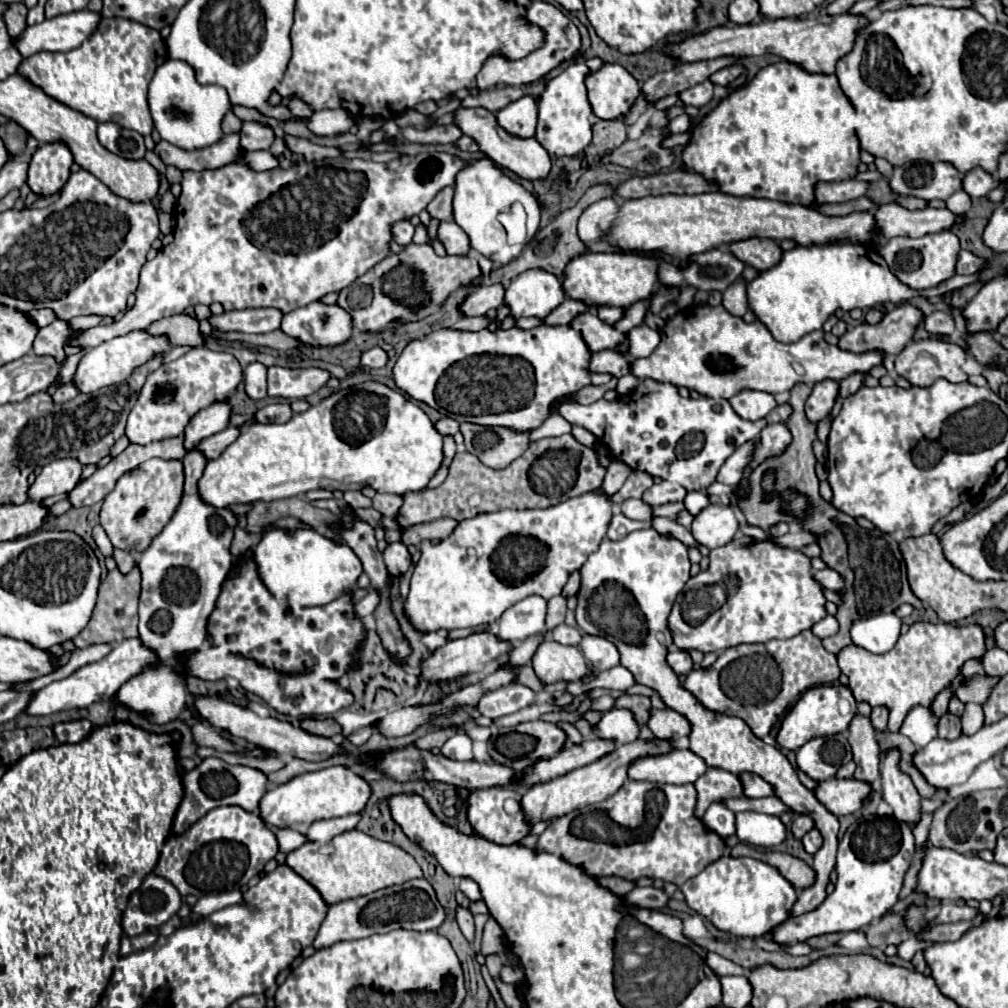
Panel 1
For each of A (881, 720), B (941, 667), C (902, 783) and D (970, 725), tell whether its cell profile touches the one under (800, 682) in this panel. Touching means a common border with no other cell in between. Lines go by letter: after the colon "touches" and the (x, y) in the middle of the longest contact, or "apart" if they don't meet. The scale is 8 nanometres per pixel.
A: apart
B: touches (837, 664)
C: apart
D: apart

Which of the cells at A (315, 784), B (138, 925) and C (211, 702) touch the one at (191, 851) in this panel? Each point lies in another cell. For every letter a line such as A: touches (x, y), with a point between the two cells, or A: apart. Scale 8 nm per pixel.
A: touches (265, 820)
B: touches (170, 882)
C: apart

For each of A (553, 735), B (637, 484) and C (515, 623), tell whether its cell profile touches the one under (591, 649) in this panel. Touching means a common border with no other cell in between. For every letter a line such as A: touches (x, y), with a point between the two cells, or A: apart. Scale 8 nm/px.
A: apart
B: apart
C: apart

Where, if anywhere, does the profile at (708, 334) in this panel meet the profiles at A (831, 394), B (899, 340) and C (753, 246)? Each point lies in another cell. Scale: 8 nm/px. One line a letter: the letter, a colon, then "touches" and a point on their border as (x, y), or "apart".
A: touches (826, 379)
B: touches (862, 351)
C: apart

